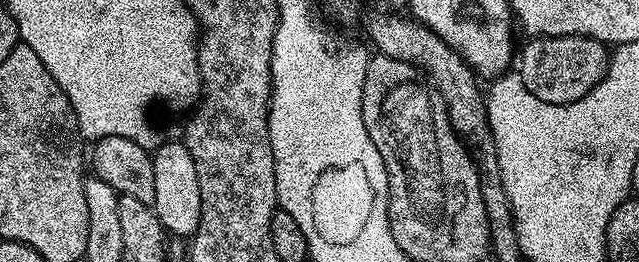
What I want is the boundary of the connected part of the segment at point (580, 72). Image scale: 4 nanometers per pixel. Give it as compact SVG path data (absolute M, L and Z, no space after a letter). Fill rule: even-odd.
M570 34L569 36L535 36L527 47L517 54L517 72L525 80L525 88L549 104L569 104L581 100L607 74L609 46L589 36Z

